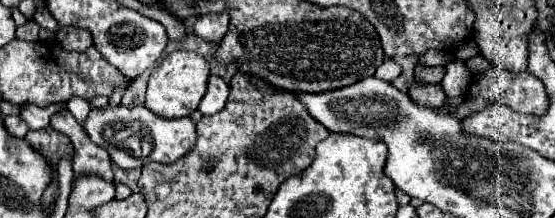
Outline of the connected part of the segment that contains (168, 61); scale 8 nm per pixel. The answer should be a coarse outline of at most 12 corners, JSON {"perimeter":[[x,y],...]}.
{"perimeter":[[173,51],[151,73],[145,107],[187,117],[205,95],[209,63]]}

